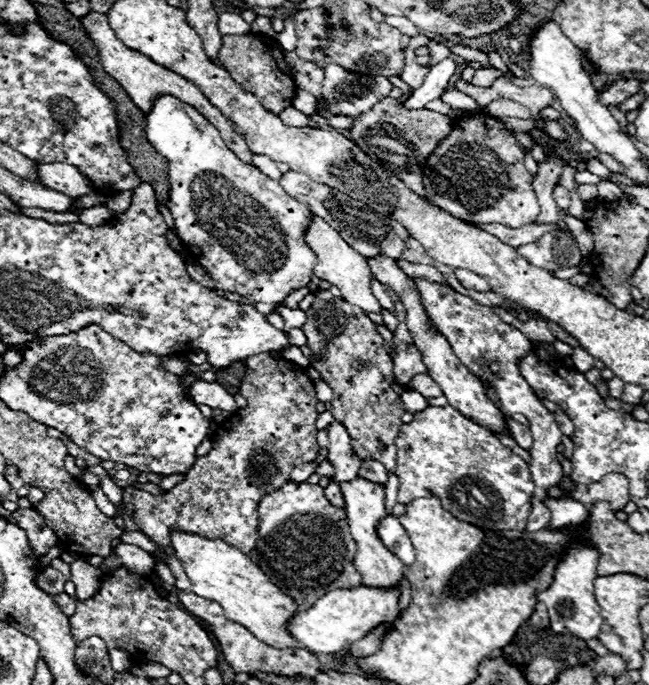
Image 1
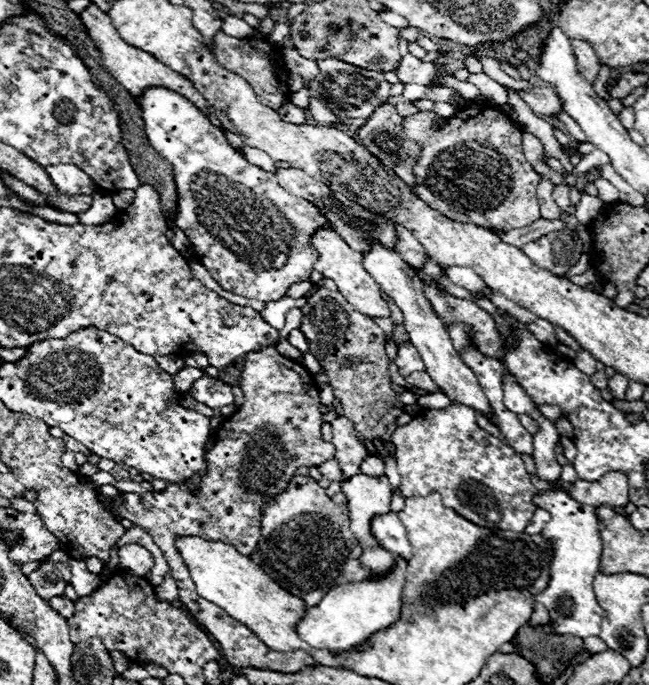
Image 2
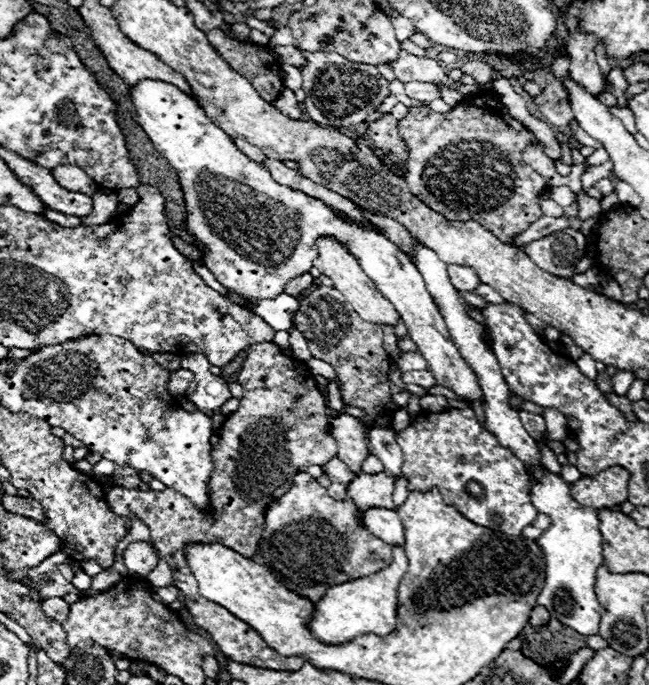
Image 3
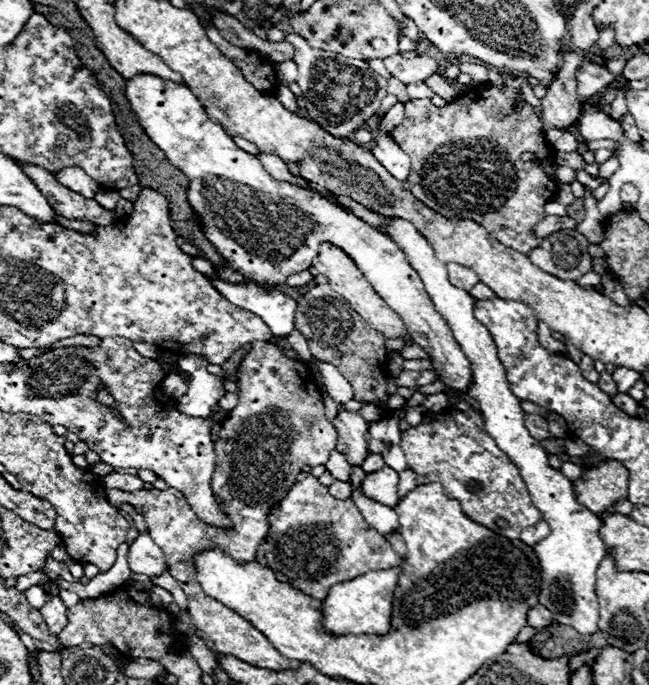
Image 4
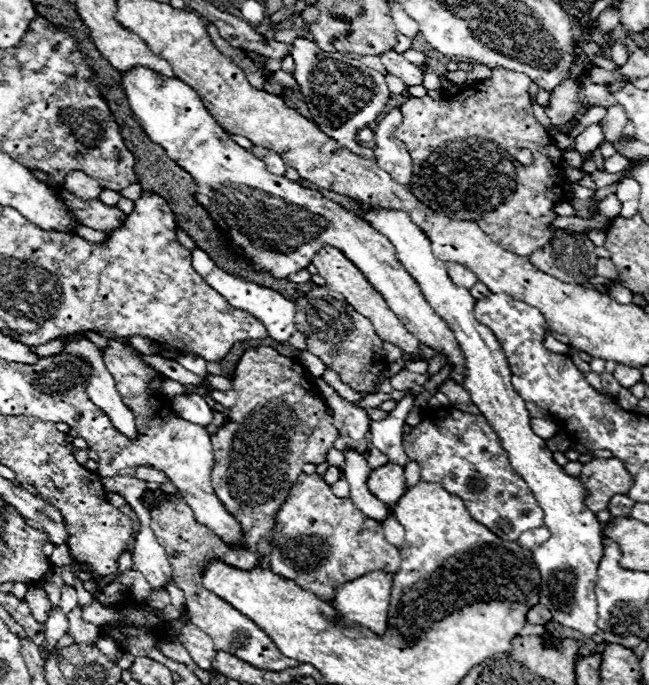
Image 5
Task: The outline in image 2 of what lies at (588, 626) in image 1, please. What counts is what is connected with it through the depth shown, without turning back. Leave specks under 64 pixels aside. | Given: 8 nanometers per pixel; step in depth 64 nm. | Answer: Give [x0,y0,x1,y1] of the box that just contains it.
[534,488,602,638]

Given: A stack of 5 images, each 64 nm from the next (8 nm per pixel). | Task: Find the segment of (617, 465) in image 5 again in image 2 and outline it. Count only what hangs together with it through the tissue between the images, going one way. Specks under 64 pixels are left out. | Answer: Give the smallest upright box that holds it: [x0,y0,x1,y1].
[568,472,628,508]

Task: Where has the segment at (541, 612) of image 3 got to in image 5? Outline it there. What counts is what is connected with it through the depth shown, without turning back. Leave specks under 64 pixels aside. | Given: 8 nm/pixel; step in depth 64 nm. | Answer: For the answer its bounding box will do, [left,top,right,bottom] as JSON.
[526,604,552,626]

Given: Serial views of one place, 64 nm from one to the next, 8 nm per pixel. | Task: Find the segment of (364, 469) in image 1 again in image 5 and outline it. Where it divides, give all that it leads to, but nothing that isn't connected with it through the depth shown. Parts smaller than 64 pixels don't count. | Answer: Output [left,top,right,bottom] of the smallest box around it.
[366,450,388,470]

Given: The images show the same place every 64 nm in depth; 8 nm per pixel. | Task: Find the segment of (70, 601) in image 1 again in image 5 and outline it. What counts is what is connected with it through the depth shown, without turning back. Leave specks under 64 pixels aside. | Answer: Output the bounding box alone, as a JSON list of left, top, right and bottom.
[40,608,68,656]

